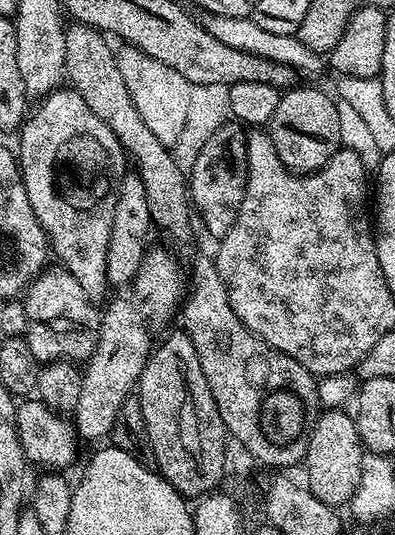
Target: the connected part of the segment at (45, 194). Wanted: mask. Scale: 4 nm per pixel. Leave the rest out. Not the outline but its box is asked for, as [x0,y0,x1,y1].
[17,86,125,306]

